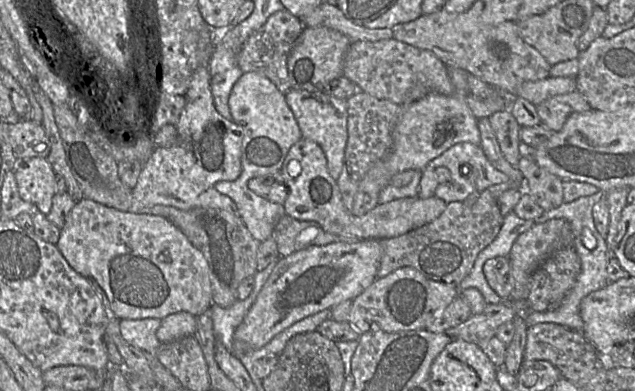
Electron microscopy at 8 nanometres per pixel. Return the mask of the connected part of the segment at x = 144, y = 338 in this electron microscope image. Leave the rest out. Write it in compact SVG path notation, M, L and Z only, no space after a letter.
M158 318L120 319L120 333L131 345L154 352L161 343L156 336L160 323Z

